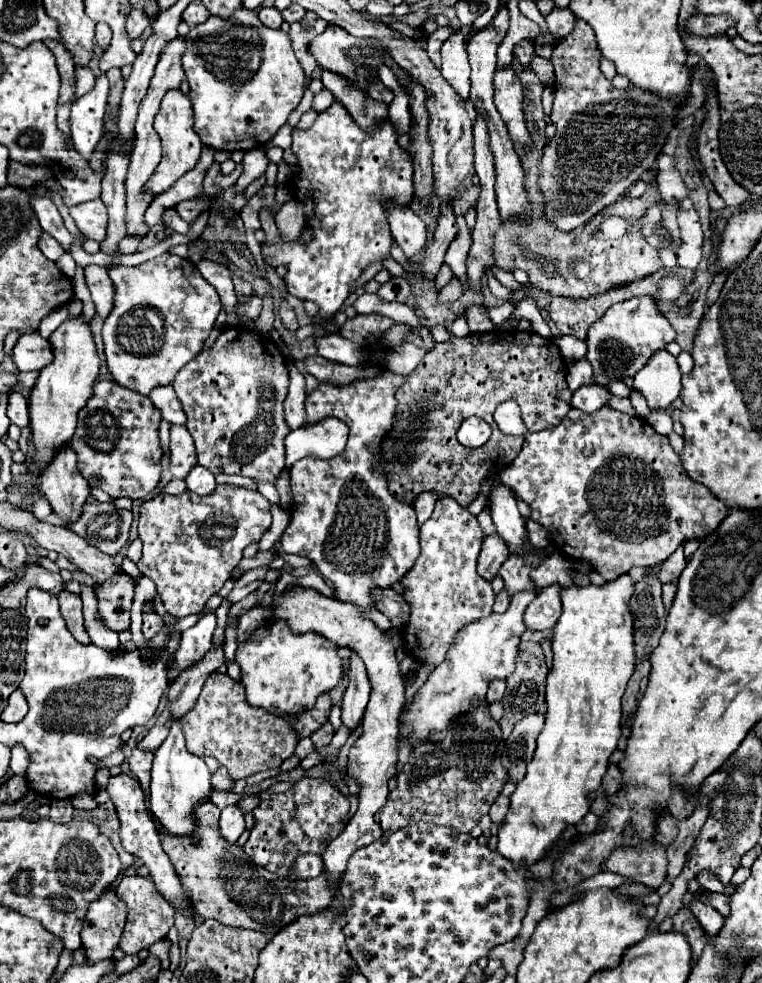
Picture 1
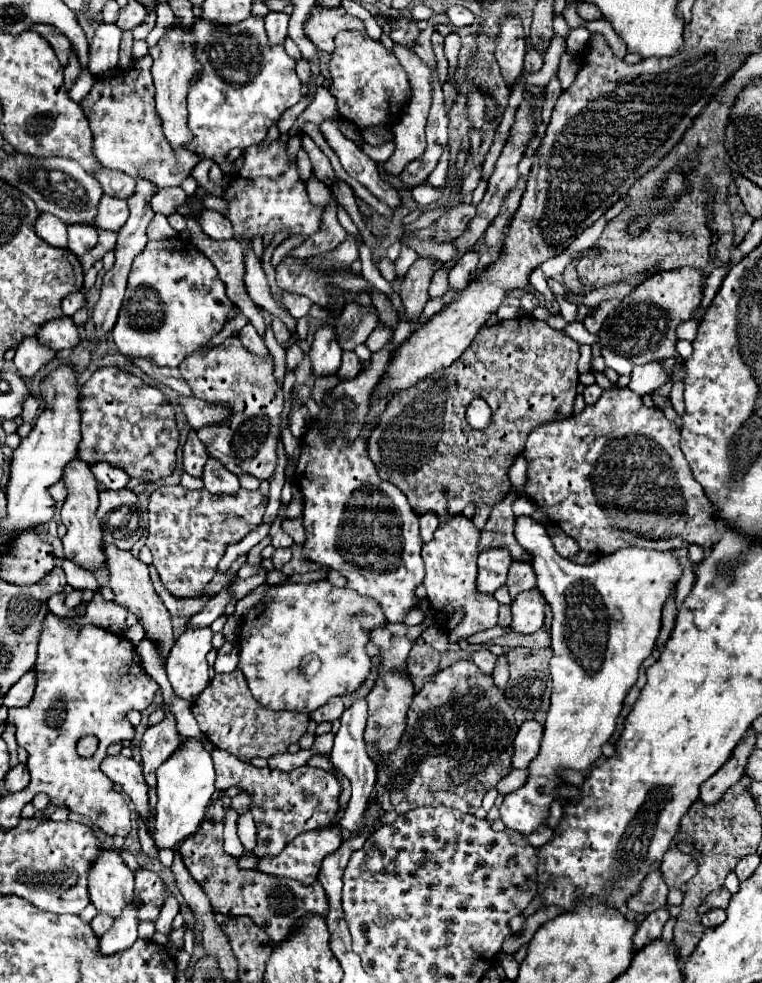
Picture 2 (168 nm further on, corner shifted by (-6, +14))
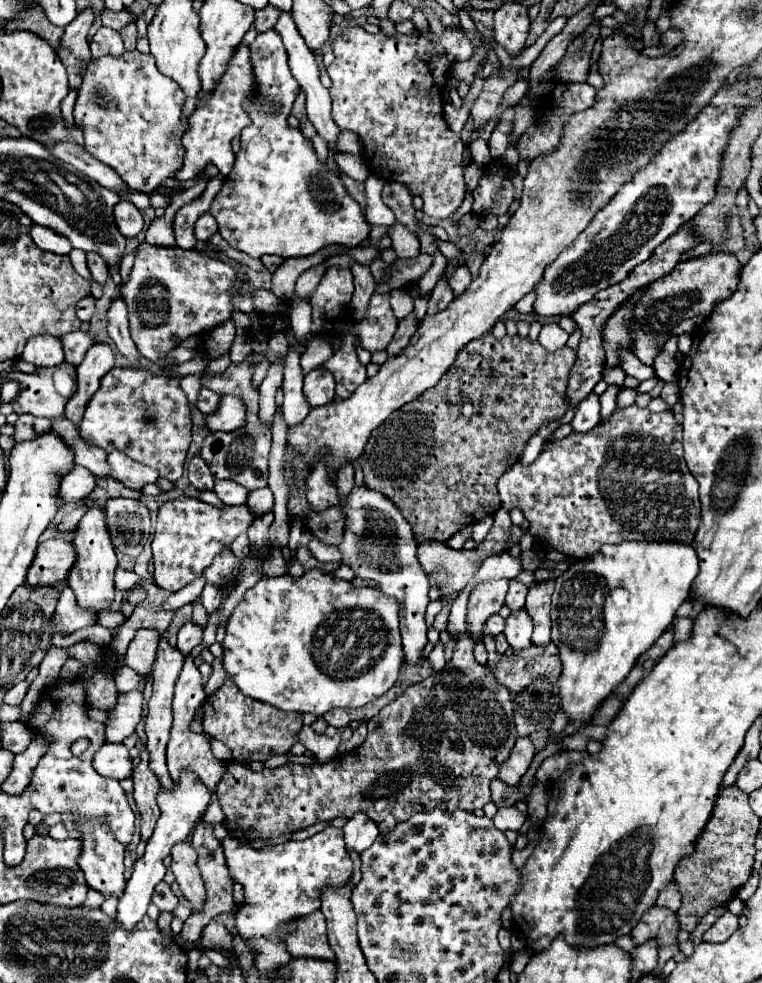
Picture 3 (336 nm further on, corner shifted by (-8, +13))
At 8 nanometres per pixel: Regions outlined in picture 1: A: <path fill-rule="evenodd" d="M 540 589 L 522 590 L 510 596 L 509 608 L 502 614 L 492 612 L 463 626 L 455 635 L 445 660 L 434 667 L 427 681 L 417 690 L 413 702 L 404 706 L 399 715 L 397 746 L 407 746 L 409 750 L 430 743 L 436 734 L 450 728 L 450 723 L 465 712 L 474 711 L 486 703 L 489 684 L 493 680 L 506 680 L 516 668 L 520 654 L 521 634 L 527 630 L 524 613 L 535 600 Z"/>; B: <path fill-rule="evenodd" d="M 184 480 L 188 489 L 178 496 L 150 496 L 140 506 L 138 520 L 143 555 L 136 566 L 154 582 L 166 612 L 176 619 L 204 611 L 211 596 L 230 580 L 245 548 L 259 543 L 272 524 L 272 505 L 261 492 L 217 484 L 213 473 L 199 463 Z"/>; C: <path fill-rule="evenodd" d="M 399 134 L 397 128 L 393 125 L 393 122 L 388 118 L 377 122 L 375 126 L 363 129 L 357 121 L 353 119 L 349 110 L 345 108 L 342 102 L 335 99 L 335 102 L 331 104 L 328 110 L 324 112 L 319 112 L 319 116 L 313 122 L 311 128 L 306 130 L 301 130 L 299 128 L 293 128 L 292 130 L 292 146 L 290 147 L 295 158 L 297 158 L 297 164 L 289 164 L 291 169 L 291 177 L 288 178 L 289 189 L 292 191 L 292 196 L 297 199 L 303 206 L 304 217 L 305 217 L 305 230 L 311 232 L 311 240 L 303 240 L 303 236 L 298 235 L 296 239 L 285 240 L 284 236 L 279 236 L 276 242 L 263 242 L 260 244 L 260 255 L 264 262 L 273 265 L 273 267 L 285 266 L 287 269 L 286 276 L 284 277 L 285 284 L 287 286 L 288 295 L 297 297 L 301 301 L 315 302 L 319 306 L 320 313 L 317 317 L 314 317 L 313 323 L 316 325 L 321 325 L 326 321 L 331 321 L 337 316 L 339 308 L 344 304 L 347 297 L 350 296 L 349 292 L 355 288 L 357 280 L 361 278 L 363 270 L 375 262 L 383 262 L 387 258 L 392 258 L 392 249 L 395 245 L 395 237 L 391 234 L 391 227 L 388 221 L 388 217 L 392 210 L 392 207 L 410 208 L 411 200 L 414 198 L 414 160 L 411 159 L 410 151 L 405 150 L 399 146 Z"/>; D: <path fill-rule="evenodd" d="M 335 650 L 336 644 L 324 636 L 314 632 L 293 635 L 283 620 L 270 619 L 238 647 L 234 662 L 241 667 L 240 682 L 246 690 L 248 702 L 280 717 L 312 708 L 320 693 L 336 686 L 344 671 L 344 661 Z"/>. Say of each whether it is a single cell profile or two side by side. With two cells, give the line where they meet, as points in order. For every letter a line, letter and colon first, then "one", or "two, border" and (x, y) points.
A: one
B: two, border (217, 484), (210, 492), (204, 495), (196, 494), (188, 489)
C: one
D: one

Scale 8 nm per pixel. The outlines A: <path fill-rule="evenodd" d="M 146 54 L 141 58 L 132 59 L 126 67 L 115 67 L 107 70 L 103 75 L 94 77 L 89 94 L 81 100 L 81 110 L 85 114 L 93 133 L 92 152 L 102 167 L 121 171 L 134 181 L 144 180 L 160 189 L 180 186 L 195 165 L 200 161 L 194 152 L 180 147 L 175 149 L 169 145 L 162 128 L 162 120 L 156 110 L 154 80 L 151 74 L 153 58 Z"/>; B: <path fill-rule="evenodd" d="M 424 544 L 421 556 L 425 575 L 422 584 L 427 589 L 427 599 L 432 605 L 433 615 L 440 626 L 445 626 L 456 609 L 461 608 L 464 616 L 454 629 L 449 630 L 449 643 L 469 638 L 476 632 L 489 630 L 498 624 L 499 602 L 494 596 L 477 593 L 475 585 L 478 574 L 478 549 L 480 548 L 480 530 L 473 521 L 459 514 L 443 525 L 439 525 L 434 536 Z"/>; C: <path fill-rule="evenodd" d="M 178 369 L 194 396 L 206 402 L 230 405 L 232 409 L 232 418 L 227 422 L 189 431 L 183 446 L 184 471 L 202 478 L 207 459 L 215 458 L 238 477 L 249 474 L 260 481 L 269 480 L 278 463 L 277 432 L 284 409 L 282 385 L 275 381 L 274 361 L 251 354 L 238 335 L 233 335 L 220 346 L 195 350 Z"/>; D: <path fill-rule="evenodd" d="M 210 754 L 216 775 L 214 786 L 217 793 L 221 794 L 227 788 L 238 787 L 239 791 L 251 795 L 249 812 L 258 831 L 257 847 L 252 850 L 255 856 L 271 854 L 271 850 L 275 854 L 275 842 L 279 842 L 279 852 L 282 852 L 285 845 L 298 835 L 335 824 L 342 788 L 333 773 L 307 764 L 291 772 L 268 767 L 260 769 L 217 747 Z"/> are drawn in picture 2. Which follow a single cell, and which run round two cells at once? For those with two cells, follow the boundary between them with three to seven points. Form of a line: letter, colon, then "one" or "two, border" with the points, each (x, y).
A: one
B: one
C: two, border (196, 431), (196, 436), (210, 457)
D: one

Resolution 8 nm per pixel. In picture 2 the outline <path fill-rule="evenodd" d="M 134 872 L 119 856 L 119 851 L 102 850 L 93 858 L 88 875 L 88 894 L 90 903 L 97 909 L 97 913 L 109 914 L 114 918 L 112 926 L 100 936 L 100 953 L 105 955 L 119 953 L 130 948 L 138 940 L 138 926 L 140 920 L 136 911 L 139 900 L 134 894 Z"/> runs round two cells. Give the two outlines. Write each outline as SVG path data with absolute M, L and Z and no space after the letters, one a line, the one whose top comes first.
M102 850L93 858L88 875L90 903L97 913L116 919L129 906L134 894L134 872L119 856L119 851Z
M133 894L132 901L122 911L121 916L114 919L112 926L100 936L100 953L105 955L119 953L130 948L138 940L138 926L140 920L136 911L139 900Z

